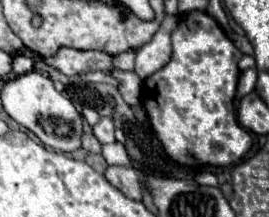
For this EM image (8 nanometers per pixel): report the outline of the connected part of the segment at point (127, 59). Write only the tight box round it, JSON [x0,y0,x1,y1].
[112,49,136,71]

